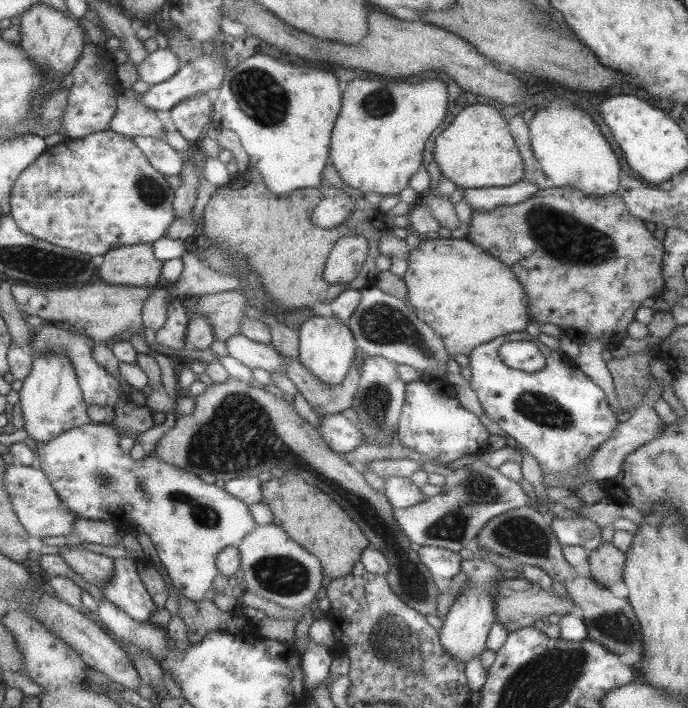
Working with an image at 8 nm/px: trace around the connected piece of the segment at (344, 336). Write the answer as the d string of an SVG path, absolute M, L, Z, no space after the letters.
M313 313L313 316L298 328L298 331L300 363L328 386L337 386L341 383L354 362L354 356L359 352L350 327L334 316L324 317Z

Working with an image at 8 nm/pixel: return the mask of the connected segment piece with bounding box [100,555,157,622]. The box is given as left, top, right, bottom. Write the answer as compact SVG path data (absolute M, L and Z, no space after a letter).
M131 555L114 559L114 576L108 578L103 586L104 598L128 613L136 622L149 622L157 606L138 576L138 561L134 561Z

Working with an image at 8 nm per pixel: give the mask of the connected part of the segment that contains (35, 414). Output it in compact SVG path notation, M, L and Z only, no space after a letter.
M48 351L34 358L32 370L23 380L19 395L25 422L23 429L37 444L45 444L66 430L91 422L87 414L89 404L84 401L74 365L64 351Z

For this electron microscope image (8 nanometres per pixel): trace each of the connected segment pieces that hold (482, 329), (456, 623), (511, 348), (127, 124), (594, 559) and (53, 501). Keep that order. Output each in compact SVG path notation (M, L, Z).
M437 235L421 237L419 245L410 248L406 260L408 270L403 278L408 288L406 303L414 309L418 318L441 336L451 357L455 354L469 355L482 343L511 332L522 332L532 321L526 291L514 276L514 271L498 257L490 255L486 249L467 238L440 238Z
M480 557L464 560L461 570L468 576L468 584L462 588L462 593L450 607L443 625L438 630L442 647L456 659L468 663L472 657L481 656L486 651L486 641L492 625L497 621L494 611L494 596L496 596L496 582L500 569L496 564L484 561Z
M522 340L502 343L498 354L508 366L526 372L540 370L546 362L543 352L530 341Z
M125 89L117 96L116 115L110 121L110 130L124 136L156 137L166 131L167 118L138 101L138 93Z
M603 542L591 552L589 565L590 577L608 589L624 578L625 553L611 542Z
M15 462L7 465L5 471L5 489L10 494L10 501L20 522L32 537L69 536L75 534L74 522L79 516L70 511L58 493L52 487L46 474L38 468Z

